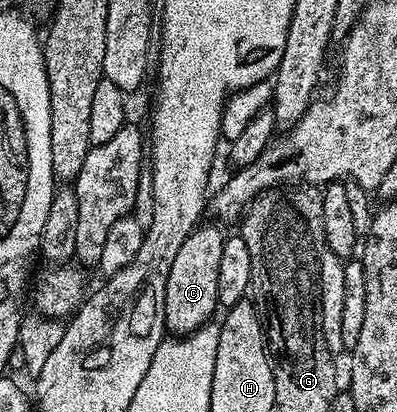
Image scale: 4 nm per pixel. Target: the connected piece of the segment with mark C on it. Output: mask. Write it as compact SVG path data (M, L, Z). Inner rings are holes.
M199 225L180 245L168 273L168 289L164 289L164 317L166 329L171 336L192 334L215 318L218 306L218 283L220 274L220 253L224 253L224 231L221 226ZM222 230L222 231L221 231Z

